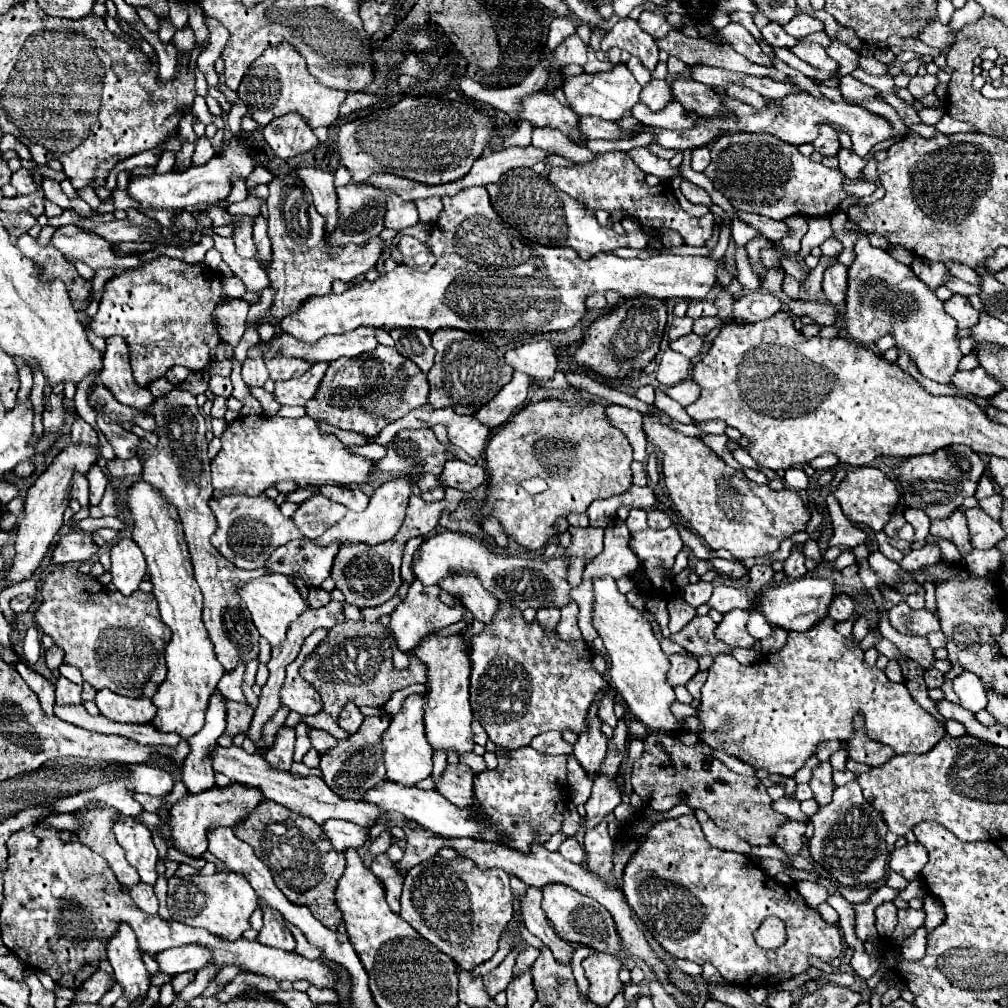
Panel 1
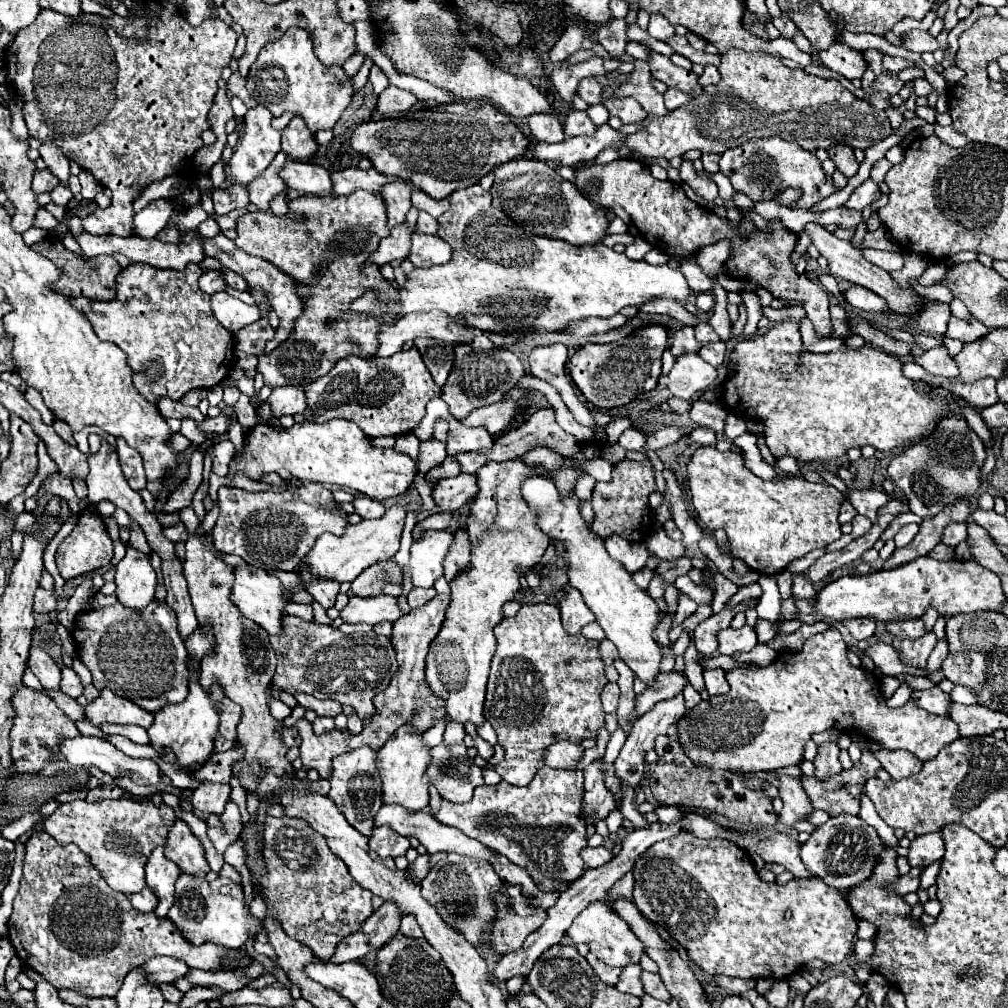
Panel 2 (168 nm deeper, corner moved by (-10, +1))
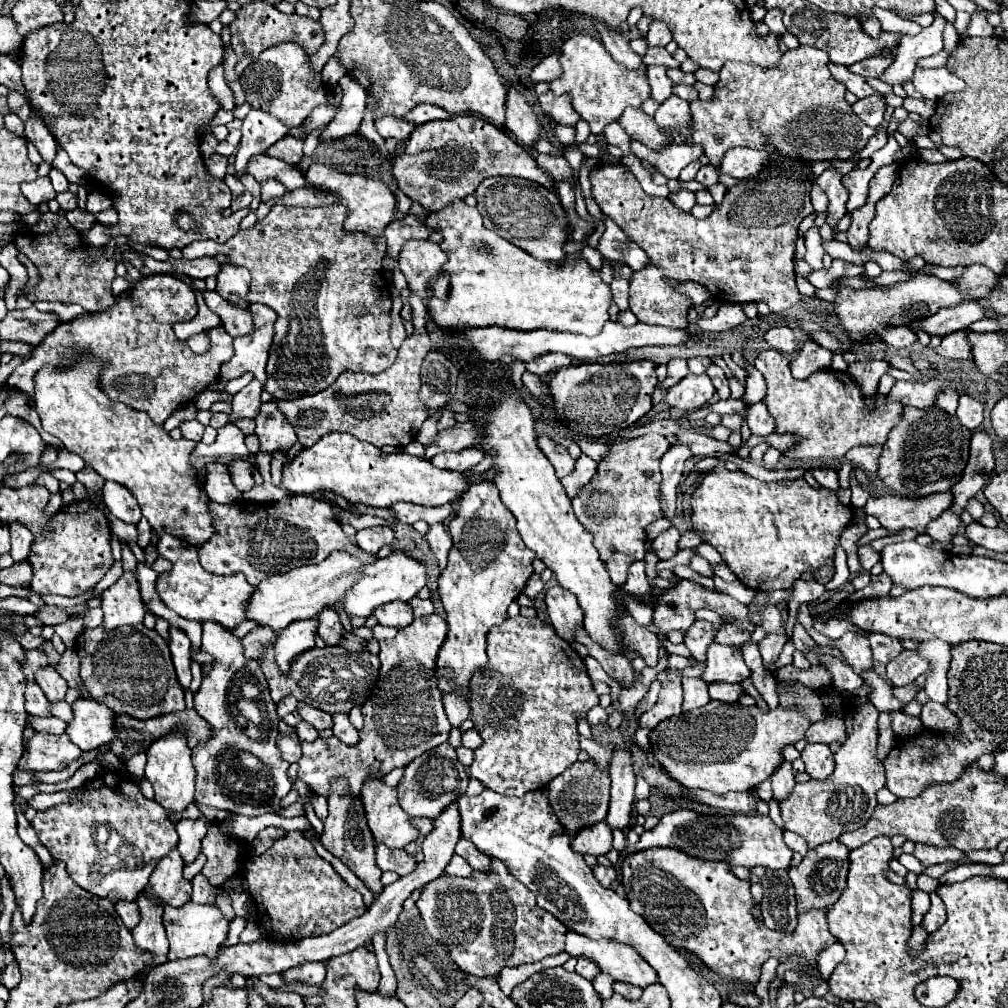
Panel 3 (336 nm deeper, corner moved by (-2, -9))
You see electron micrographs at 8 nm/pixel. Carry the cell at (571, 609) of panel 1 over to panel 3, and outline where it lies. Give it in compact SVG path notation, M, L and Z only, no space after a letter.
M556 585L546 593L546 611L548 621L554 625L558 637L572 643L578 627L582 625L582 609L576 597L570 591Z

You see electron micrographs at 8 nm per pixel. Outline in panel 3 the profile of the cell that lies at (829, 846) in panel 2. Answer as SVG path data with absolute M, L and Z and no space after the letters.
M840 839L824 843L822 847L808 849L808 853L800 861L800 865L788 869L790 881L796 889L798 911L802 913L806 909L828 909L830 905L834 905L834 901L846 889L848 869L850 869L850 849L844 843L840 843Z

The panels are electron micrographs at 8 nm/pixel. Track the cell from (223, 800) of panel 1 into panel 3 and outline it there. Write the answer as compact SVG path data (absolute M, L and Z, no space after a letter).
M178 849L170 851L170 855L166 855L156 863L144 891L166 905L172 905L172 907L184 905L186 901L190 901L192 883L184 879L182 869L184 869L184 863L182 863L182 857L178 855Z

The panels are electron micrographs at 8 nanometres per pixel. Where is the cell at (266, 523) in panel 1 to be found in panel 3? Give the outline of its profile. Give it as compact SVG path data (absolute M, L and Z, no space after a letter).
M294 495L278 503L210 503L212 525L216 533L198 547L200 565L216 575L244 573L248 583L258 585L262 579L278 573L286 573L294 567L320 563L330 551L340 549L356 555L364 563L374 563L376 557L352 545L344 535L342 525L332 517L332 505L324 499L310 495Z

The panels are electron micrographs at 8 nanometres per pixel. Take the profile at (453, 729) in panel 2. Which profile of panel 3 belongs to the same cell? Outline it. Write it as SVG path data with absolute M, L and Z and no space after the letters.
M446 695L442 701L444 701L444 709L452 727L460 727L460 723L470 717L470 707L462 697Z

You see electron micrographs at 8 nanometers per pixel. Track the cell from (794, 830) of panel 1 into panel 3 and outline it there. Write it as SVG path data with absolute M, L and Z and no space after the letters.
M784 761L778 771L774 771L774 775L770 777L772 781L772 791L774 791L774 801L782 801L786 799L786 795L790 795L790 789L794 789L794 773L788 761Z

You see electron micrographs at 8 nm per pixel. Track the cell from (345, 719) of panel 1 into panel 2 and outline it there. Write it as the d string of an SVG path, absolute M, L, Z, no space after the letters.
M346 705L346 707L344 707L344 715L348 717L348 731L354 733L354 735L360 733L360 731L362 731L362 719L354 713L354 709L350 709L350 707Z

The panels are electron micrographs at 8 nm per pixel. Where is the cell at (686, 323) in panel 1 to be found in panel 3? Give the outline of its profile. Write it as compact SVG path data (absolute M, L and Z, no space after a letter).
M682 357L670 359L670 361L668 361L668 377L664 379L662 387L668 389L668 387L672 387L674 383L678 383L678 381L680 381L682 377L686 377L686 375L688 375L688 363L686 363L686 359L682 359Z

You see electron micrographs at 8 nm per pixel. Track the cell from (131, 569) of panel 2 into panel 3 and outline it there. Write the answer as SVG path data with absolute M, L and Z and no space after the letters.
M124 571L122 577L102 593L102 611L106 631L122 625L136 625L144 619L146 611L132 571Z

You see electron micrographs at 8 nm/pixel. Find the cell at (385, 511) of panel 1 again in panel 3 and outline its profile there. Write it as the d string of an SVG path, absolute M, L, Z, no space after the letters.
M332 551L322 563L302 565L288 573L272 575L264 579L254 591L246 617L258 621L260 625L272 627L274 631L282 631L282 627L288 627L290 623L294 623L294 619L310 619L310 615L316 615L322 607L326 607L326 603L334 603L334 599L340 599L344 591L354 587L358 569L362 569L364 565L366 563L350 553Z

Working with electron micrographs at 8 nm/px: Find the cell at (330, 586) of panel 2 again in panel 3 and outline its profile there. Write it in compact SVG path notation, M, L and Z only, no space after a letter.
M324 607L318 613L318 635L324 639L326 645L338 645L342 637L342 623L336 611L330 611L330 607Z

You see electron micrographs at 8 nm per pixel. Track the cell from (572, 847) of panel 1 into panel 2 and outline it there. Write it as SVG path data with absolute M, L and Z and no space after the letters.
M586 847L586 849L582 851L582 859L584 859L584 863L586 863L590 869L606 865L612 857L614 857L614 855L612 855L606 847Z

